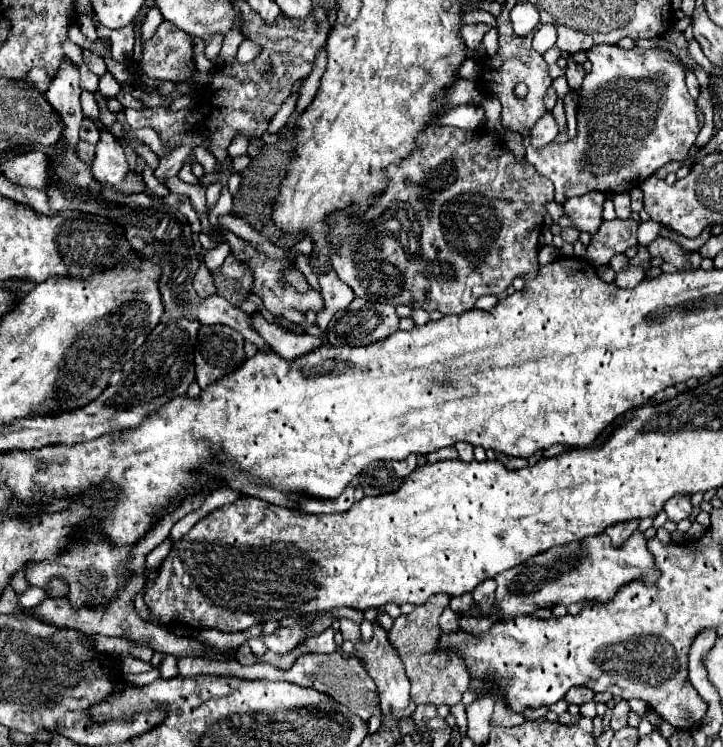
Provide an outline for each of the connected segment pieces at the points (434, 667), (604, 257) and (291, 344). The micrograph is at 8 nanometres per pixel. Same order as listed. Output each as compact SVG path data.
M444 593L430 597L424 605L414 607L414 611L410 615L400 615L394 621L392 631L388 633L388 641L392 643L400 661L404 663L406 675L412 685L410 697L416 705L420 705L420 703L432 703L436 707L454 705L462 699L462 693L470 687L470 675L468 675L464 663L460 663L460 659L448 659L448 655L432 655L432 651L436 651L440 635L442 635L438 617L448 607L450 599L452 597L448 597Z
M628 219L628 221L604 221L598 229L596 235L592 235L592 241L588 245L588 261L596 267L608 265L608 261L624 253L628 247L638 245L636 241L636 231L638 231L638 221Z
M252 313L250 315L250 323L258 331L258 335L268 343L268 347L274 349L284 359L302 357L302 355L310 353L312 349L316 349L316 347L320 347L320 345L326 343L324 339L310 337L308 333L296 335L292 331L286 331L286 329L278 327L276 323L266 321L260 313Z

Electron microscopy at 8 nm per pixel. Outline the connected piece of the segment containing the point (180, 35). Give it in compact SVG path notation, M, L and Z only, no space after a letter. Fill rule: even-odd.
M164 21L152 39L142 41L142 55L138 67L150 79L182 83L194 71L190 35L176 29L170 21Z

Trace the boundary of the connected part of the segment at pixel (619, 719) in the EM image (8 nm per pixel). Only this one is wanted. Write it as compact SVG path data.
M626 701L616 703L616 705L614 705L614 709L612 709L612 725L610 725L610 727L612 727L614 731L622 729L622 727L626 725L628 713L630 713L630 707L628 707L628 703L626 703Z

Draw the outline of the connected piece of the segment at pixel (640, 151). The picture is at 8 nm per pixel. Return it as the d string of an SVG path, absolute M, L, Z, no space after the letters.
M596 45L588 51L588 59L592 63L592 71L584 77L582 87L578 91L578 109L576 109L576 119L578 119L578 135L566 143L552 143L546 145L538 151L534 151L534 147L528 143L528 133L522 135L524 139L524 147L526 147L526 161L530 165L536 167L536 171L544 177L548 177L554 183L554 201L556 203L564 203L570 197L580 197L588 191L600 191L600 193L624 193L628 189L638 187L646 177L650 177L652 173L656 173L664 163L668 161L684 161L688 149L694 145L698 133L700 133L700 123L698 123L698 115L696 115L696 101L690 97L688 89L686 89L686 67L682 61L678 61L674 55L670 55L670 51L664 49L622 49L618 45Z

